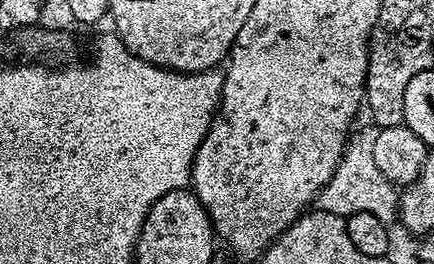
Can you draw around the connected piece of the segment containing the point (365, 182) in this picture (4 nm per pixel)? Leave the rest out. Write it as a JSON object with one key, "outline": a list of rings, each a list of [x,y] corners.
{"outline":[[[366,123],[360,129],[355,128],[350,134],[345,144],[344,155],[340,159],[339,165],[335,169],[334,177],[321,189],[316,196],[315,208],[319,211],[334,213],[335,216],[342,216],[347,219],[354,213],[371,213],[386,224],[393,224],[399,216],[399,190],[397,186],[390,182],[379,171],[374,158],[375,138],[378,137],[380,127],[373,123]]]}

